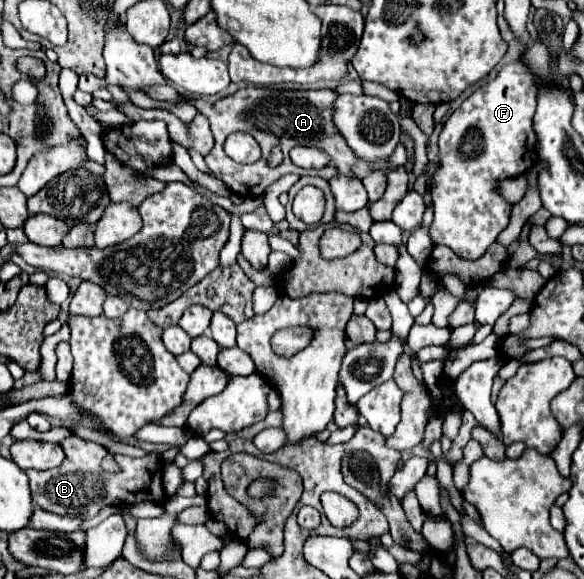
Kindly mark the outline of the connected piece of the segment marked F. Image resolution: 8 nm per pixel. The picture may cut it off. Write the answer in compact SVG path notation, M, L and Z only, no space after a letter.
M506 64L498 76L476 92L472 92L458 110L454 110L440 132L440 168L432 176L432 198L434 198L434 222L428 228L428 236L434 244L444 244L454 250L456 256L464 260L478 260L484 256L488 246L506 228L510 218L510 204L498 194L496 180L512 178L534 166L536 138L532 130L532 116L536 112L536 86L534 78L524 68L524 64Z

